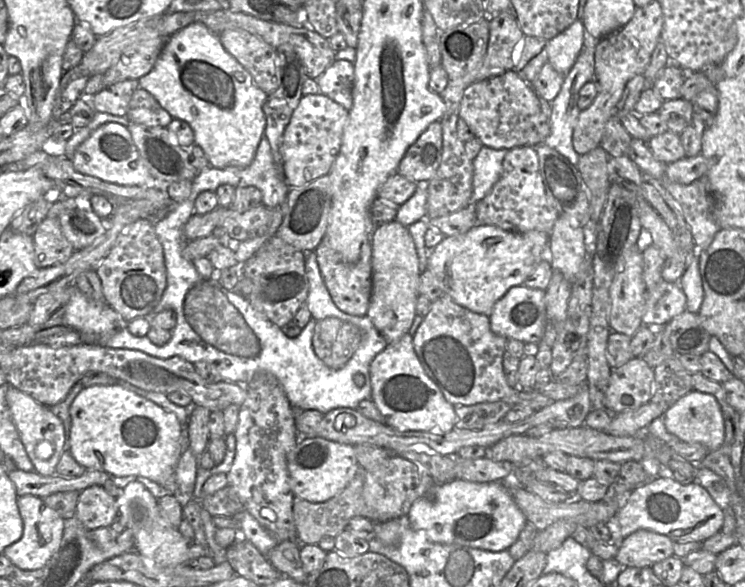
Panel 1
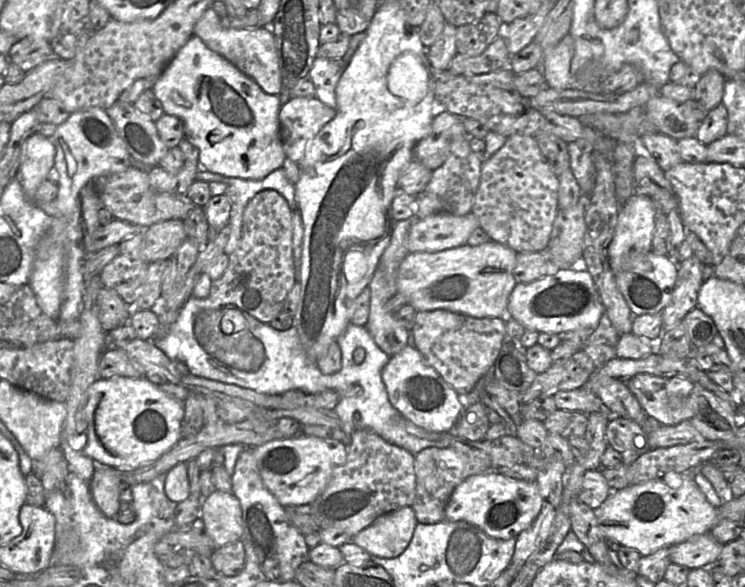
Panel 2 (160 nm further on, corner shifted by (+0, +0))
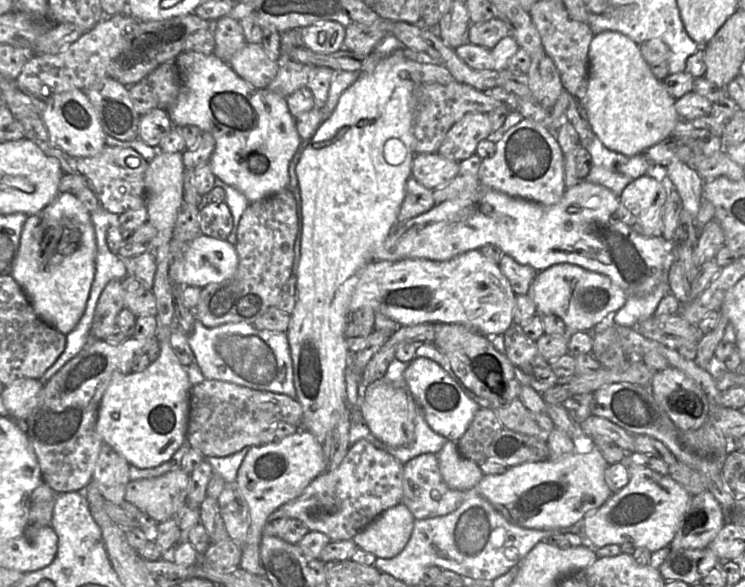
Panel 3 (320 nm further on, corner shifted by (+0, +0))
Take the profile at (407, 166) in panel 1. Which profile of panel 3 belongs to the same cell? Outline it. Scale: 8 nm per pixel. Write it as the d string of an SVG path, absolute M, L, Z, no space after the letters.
M468 112L449 129L437 153L460 162L476 153L478 143L491 134L487 113Z

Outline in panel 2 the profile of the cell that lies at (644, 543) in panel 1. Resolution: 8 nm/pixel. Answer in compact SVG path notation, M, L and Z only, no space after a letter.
M710 533L695 535L679 544L668 547L671 563L689 569L709 568L717 563L724 544Z

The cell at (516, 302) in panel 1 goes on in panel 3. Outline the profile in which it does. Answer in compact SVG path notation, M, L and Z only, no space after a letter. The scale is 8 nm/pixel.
M560 263L539 271L527 293L536 306L537 315L556 315L560 317L569 333L591 331L603 320L611 318L627 300L625 291L609 277L570 263Z

